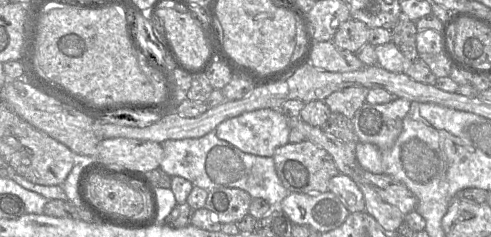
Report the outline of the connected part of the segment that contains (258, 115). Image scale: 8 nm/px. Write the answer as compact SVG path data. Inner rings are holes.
M257 109L224 120L215 133L244 153L273 157L278 147L289 143L290 120L279 109Z

